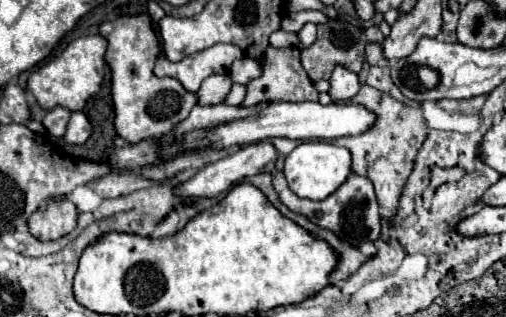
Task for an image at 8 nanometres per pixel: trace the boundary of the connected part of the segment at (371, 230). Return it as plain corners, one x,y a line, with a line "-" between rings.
277,170
273,174
273,188
279,196
279,200
297,214
303,214
305,218
309,218
313,224
331,230
333,234
337,234
337,238
341,238
343,242
349,242
351,246
361,246
363,242
375,242
379,238
381,232
381,216
379,216
379,204
375,200
375,192
373,192
373,184
371,180
357,176
357,174
349,174
349,178
325,200
321,202
313,202
313,200
305,200
299,198
295,192
289,190
287,180
283,176
281,170

